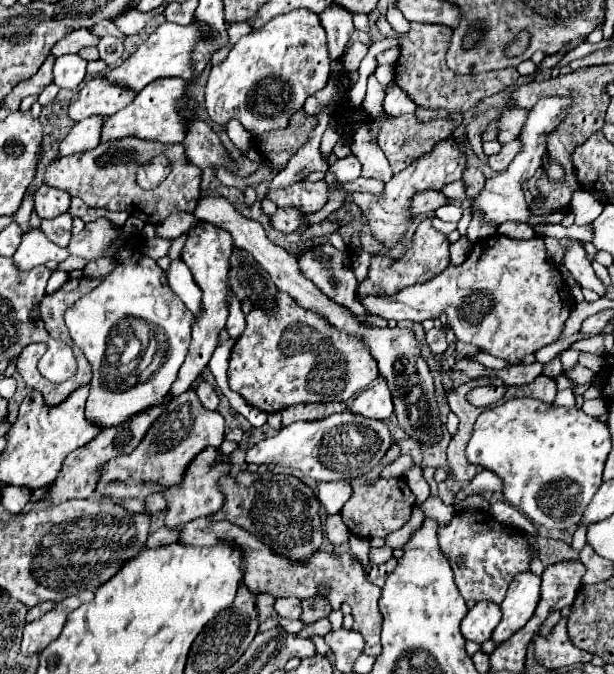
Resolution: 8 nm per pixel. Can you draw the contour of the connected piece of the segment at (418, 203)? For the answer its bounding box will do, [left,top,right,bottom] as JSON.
[410,190,448,214]

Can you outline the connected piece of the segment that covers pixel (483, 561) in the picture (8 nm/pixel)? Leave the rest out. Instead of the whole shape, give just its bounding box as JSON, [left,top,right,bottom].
[438,512,534,604]

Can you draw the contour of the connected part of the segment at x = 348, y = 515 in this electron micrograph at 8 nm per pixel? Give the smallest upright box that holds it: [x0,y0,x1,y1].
[340,446,416,538]

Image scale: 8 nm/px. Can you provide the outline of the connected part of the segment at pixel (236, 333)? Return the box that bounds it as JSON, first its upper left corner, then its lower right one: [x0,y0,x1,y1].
[225,290,246,340]

